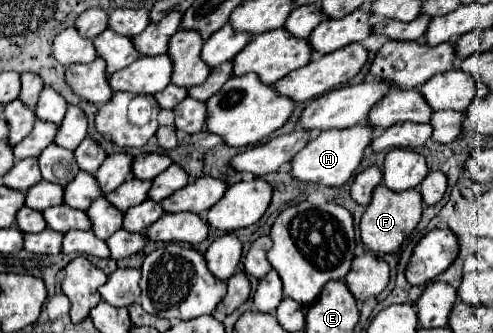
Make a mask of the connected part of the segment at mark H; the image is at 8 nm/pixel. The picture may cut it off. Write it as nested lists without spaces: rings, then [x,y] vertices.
[[[358,124],[348,130],[328,130],[324,134],[318,134],[292,158],[290,176],[298,182],[342,186],[354,174],[370,140],[372,140],[372,128],[368,124]]]

